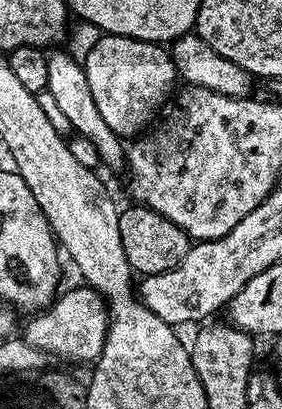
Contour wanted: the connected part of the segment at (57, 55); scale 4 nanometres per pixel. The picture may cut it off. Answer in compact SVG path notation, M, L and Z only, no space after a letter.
M67 50L52 51L47 57L47 62L49 64L49 82L46 92L51 96L53 102L57 102L58 109L69 118L71 129L93 142L104 165L108 164L111 168L122 169L125 164L124 141L116 136L113 130L109 130L105 118L101 118L101 114L97 110L97 101L93 98L93 90L89 90L86 67L75 61Z

